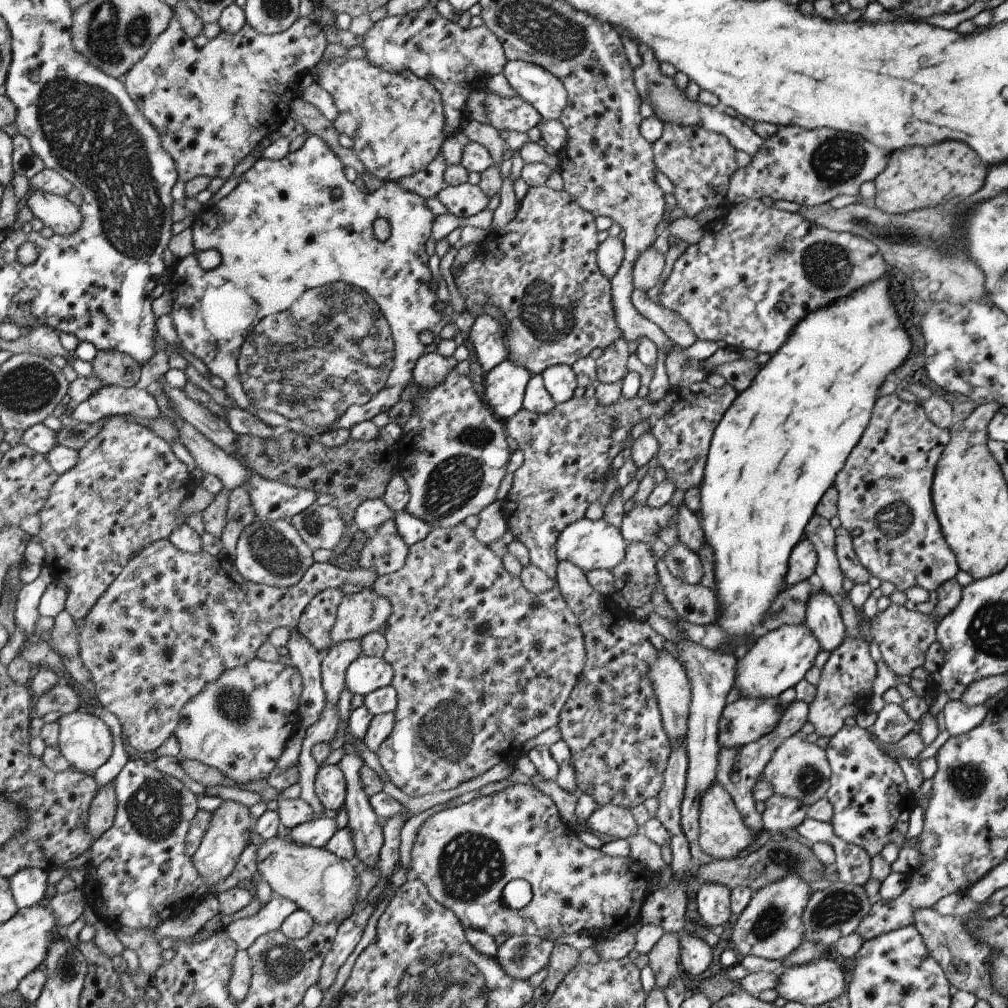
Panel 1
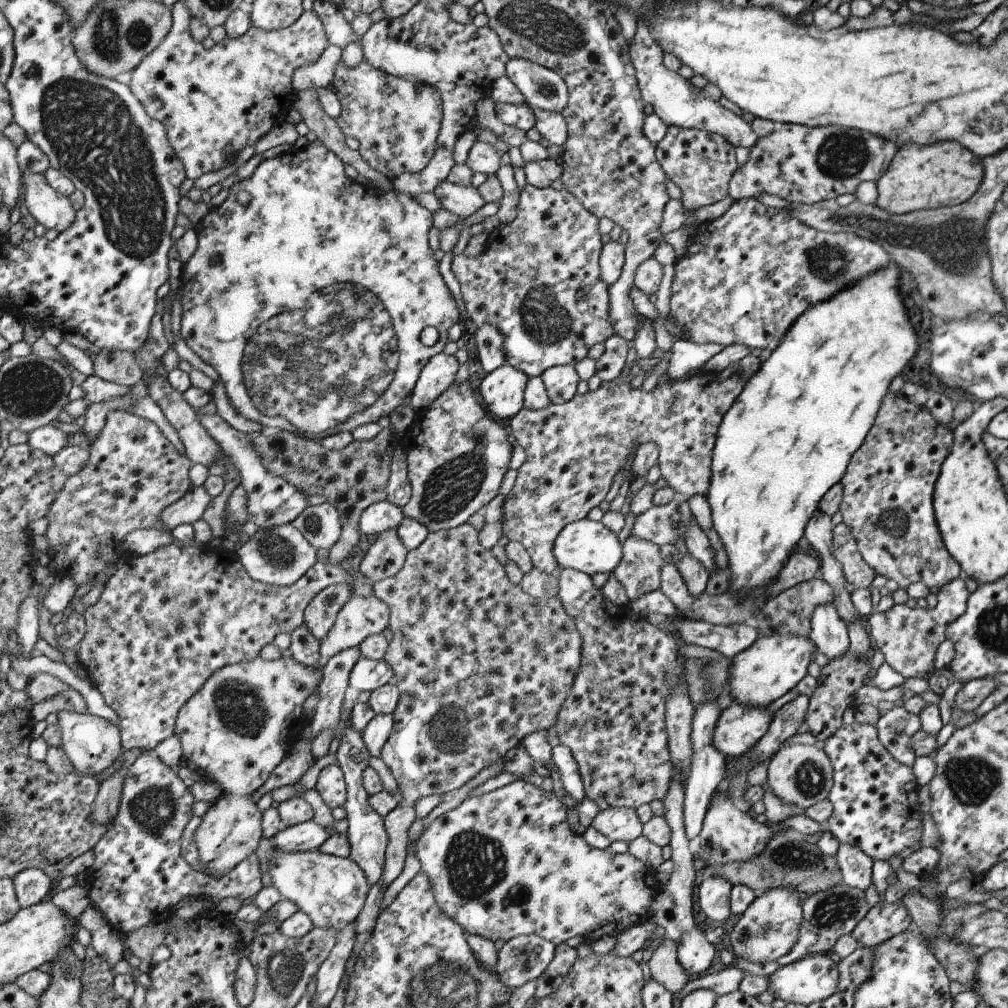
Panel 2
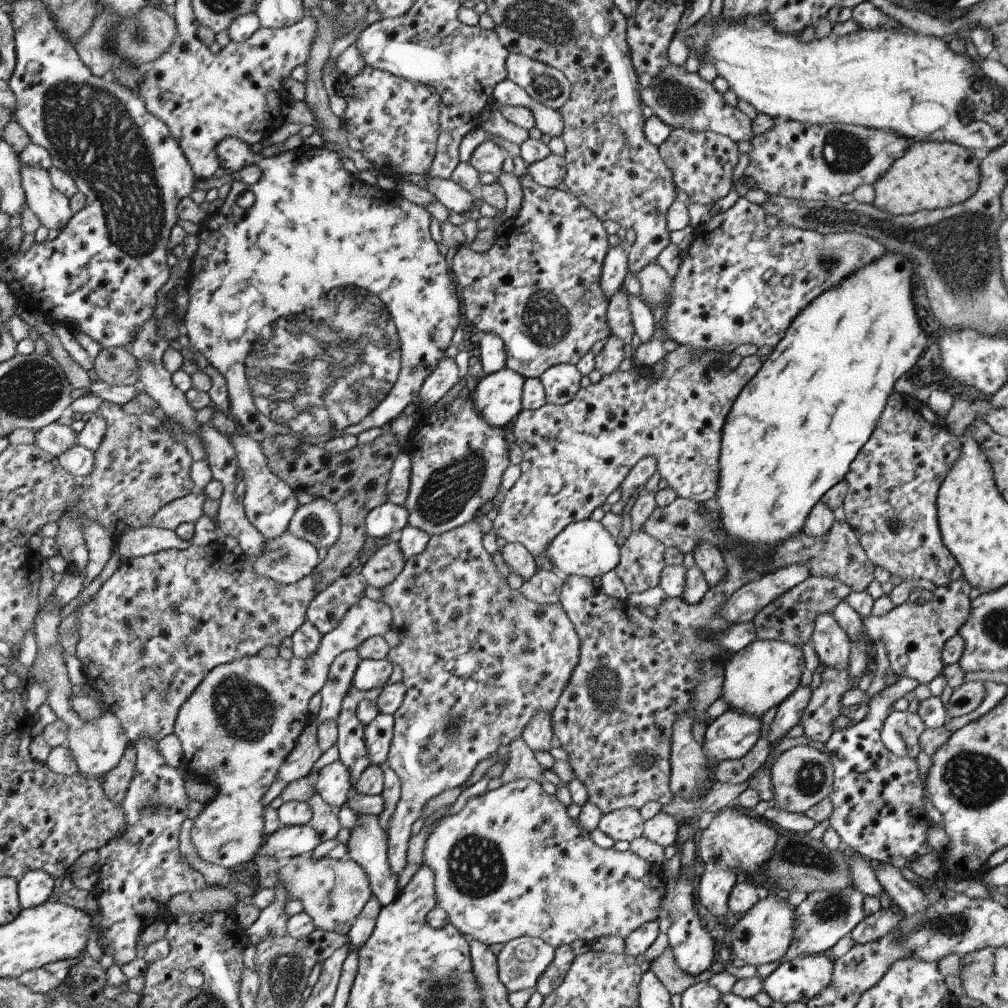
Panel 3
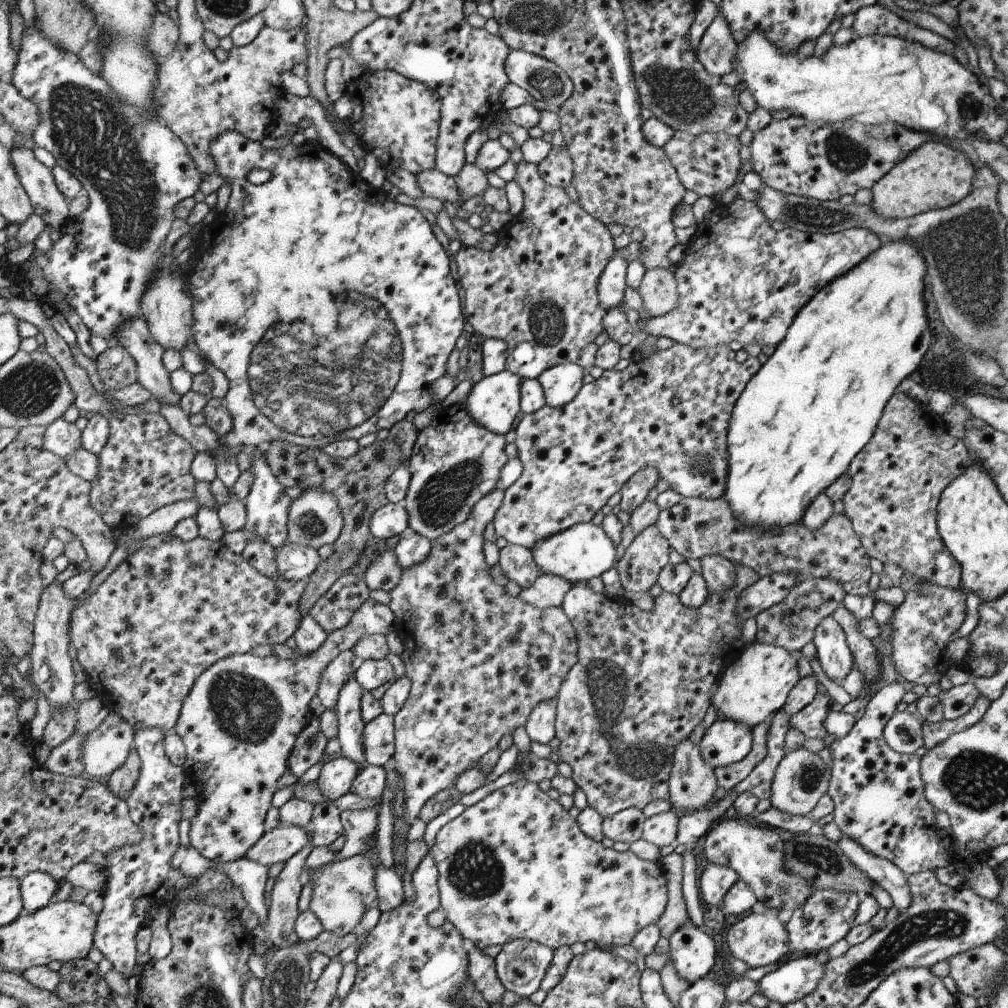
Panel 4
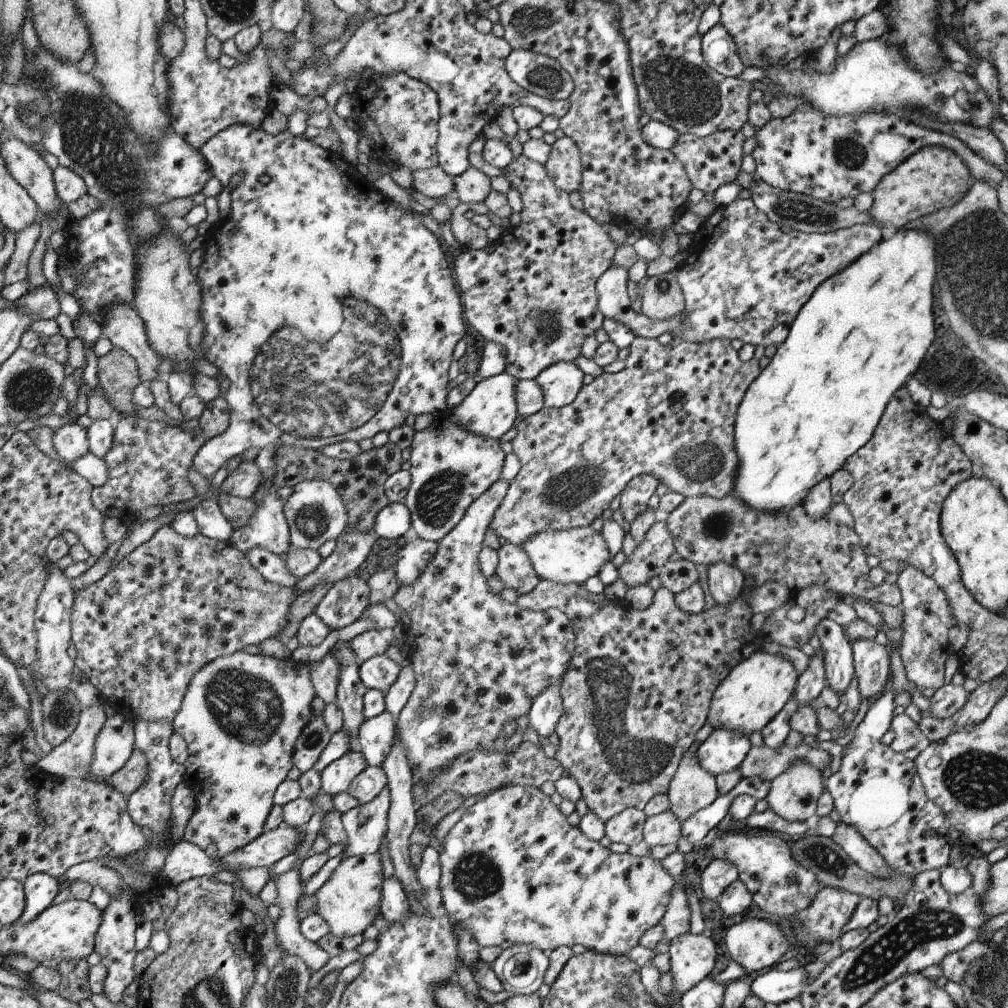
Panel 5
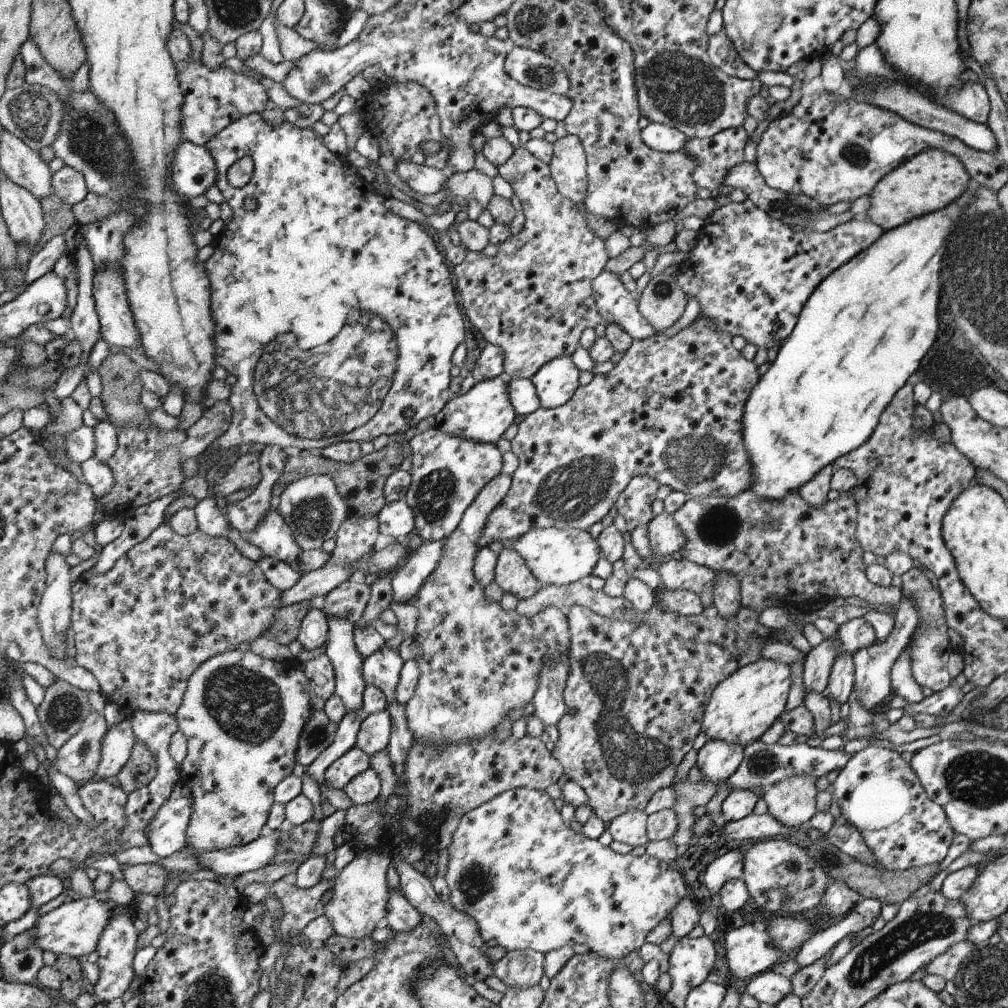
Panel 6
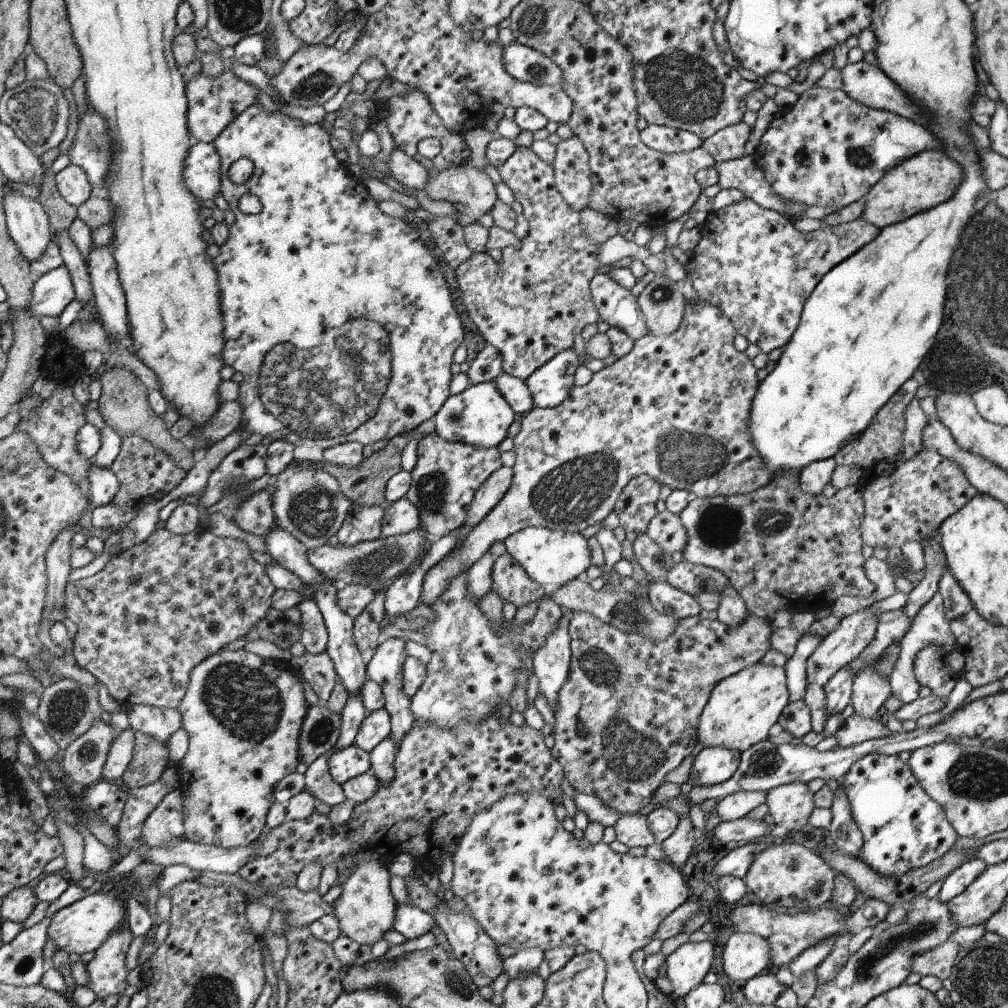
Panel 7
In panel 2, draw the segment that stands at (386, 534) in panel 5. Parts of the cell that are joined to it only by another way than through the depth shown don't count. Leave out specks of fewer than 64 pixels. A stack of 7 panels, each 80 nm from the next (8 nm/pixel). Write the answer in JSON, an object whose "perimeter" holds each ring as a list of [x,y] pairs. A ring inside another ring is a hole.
{"perimeter":[[[388,500],[380,501],[364,509],[359,520],[359,529],[361,534],[382,535],[400,527],[405,518],[404,508]]]}

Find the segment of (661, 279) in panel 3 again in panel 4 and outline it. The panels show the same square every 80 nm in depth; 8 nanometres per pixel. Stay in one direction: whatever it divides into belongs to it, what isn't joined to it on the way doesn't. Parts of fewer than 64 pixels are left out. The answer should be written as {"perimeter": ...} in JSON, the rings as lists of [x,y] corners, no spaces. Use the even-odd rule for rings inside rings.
{"perimeter":[[[647,269],[637,290],[650,318],[664,316],[678,306],[678,290],[673,270]]]}

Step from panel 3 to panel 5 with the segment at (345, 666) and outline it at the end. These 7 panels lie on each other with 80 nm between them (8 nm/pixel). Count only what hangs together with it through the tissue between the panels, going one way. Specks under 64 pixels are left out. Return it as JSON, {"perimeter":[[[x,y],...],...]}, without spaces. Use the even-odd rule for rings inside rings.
{"perimeter":[[[326,655],[322,660],[310,666],[310,678],[316,694],[326,705],[336,702],[340,662],[334,656]]]}

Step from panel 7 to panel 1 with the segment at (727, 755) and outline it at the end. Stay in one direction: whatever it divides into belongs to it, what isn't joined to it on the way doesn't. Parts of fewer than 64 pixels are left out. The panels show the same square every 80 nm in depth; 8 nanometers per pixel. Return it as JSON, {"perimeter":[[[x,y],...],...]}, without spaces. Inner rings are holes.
{"perimeter":[[[740,697],[726,705],[719,720],[719,746],[738,749],[757,741],[778,724],[786,706],[788,704],[778,703],[777,698],[748,697]]]}

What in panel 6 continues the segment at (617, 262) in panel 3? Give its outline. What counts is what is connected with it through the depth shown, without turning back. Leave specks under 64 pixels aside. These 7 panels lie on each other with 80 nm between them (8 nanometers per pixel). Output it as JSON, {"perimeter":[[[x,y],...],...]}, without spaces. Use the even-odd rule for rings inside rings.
{"perimeter":[[[745,199],[743,202],[732,202],[724,205],[720,209],[716,209],[708,217],[705,218],[704,224],[697,231],[697,243],[696,246],[689,253],[689,258],[684,261],[680,266],[679,284],[682,290],[688,294],[696,296],[700,302],[701,312],[708,315],[721,329],[728,331],[732,336],[740,335],[746,339],[746,342],[755,344],[758,349],[765,348],[768,350],[773,346],[782,346],[783,342],[790,336],[790,333],[796,326],[798,315],[802,310],[806,301],[810,298],[810,295],[814,292],[814,289],[824,280],[831,272],[834,272],[839,266],[846,264],[849,260],[852,260],[859,252],[865,251],[871,244],[874,244],[875,240],[878,240],[879,236],[882,236],[884,232],[881,226],[872,223],[868,218],[854,218],[846,221],[845,223],[835,226],[826,232],[818,231],[802,231],[793,232],[792,228],[788,225],[771,218],[771,216],[764,212],[761,208],[758,208],[750,199]],[[602,271],[591,285],[598,312],[606,324],[616,323],[636,340],[660,334],[642,316],[618,273]]]}

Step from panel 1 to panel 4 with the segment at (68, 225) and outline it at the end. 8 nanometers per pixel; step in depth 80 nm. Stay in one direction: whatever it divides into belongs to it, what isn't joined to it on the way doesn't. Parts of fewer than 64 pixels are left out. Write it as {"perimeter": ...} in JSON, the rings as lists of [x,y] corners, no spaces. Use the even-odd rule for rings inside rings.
{"perimeter":[[[12,147],[14,169],[29,194],[34,213],[51,230],[63,230],[69,216],[69,201],[57,188],[51,168],[38,161],[30,148]]]}

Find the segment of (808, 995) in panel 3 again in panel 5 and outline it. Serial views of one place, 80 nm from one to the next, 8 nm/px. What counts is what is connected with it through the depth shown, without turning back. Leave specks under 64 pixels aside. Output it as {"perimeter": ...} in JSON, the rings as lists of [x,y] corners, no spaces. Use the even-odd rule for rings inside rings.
{"perimeter":[[[805,965],[788,972],[776,969],[765,970],[752,977],[750,988],[752,988],[752,995],[764,1000],[766,1004],[780,1005],[798,999],[808,988],[808,982],[810,982],[810,974],[806,972]]]}

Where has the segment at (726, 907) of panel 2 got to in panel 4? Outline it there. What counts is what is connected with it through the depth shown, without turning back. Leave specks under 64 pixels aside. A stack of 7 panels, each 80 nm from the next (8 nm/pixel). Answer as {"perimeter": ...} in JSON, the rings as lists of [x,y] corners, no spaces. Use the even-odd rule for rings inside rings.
{"perimeter":[[[710,863],[700,876],[700,894],[713,910],[721,908],[722,898],[738,882],[739,877],[732,868]]]}

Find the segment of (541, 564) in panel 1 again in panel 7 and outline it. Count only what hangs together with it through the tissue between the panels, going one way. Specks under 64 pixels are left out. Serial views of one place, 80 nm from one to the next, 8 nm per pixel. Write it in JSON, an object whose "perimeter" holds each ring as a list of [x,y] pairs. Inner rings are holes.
{"perimeter":[[[698,297],[696,302],[686,301],[685,299],[685,318],[680,324],[680,328],[670,336],[655,337],[647,334],[635,341],[632,350],[626,356],[620,357],[613,364],[606,365],[600,371],[592,375],[592,379],[586,385],[573,386],[570,394],[554,408],[536,408],[534,407],[528,414],[523,416],[521,429],[514,437],[517,459],[513,466],[513,479],[508,492],[498,501],[498,504],[465,536],[463,543],[452,549],[444,559],[436,563],[423,578],[423,587],[419,604],[433,605],[451,580],[459,574],[464,573],[476,564],[485,555],[494,542],[502,542],[511,534],[520,532],[528,527],[544,527],[555,531],[579,533],[596,524],[602,522],[610,512],[615,510],[615,502],[618,500],[622,489],[634,477],[647,474],[655,478],[661,485],[667,484],[672,490],[684,489],[690,493],[690,498],[698,497],[706,499],[707,497],[728,496],[750,494],[759,488],[765,487],[773,478],[766,463],[763,463],[758,449],[755,449],[749,427],[751,402],[756,396],[759,384],[756,375],[756,368],[746,353],[738,351],[734,347],[734,337],[737,332],[731,320],[723,314],[722,309],[707,303],[704,299]]]}

